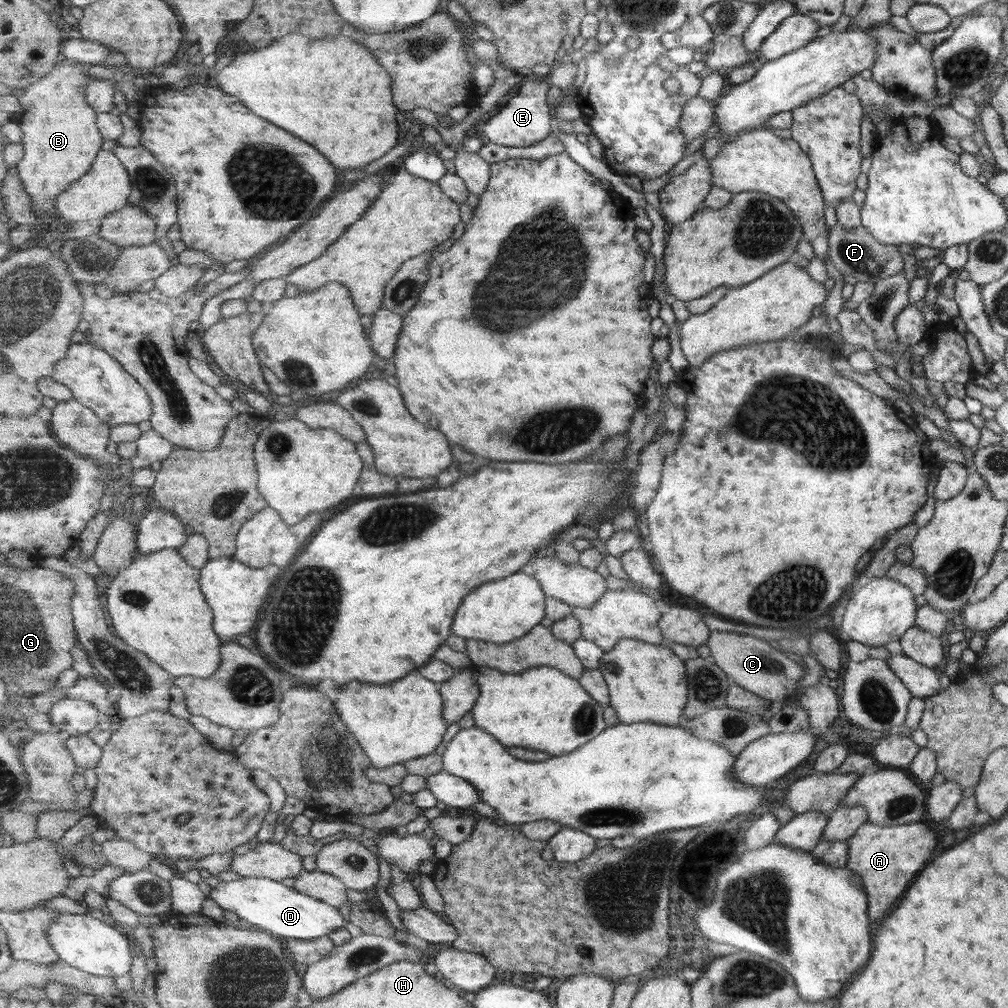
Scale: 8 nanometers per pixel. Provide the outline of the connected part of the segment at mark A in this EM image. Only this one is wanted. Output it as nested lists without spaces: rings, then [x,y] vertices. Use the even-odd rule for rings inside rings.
[[[924,820],[899,826],[877,826],[870,822],[860,824],[847,838],[846,867],[861,878],[867,897],[867,916],[871,922],[885,916],[889,906],[901,896],[907,884],[925,866],[935,846],[933,824]]]

